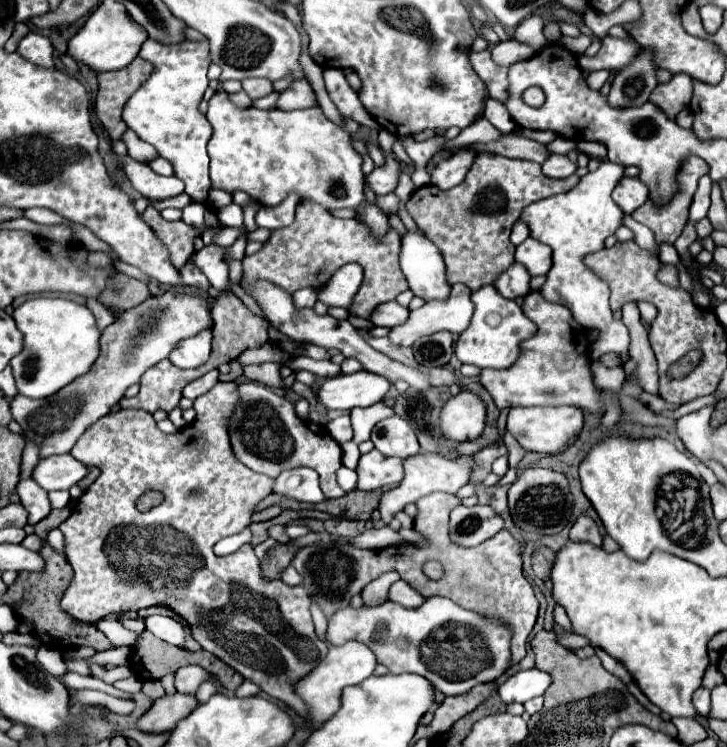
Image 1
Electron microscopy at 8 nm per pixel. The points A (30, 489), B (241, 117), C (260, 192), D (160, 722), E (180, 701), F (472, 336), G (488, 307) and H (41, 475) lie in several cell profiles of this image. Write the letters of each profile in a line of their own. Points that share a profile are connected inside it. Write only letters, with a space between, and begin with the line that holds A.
A
B C
D E
F G
H

